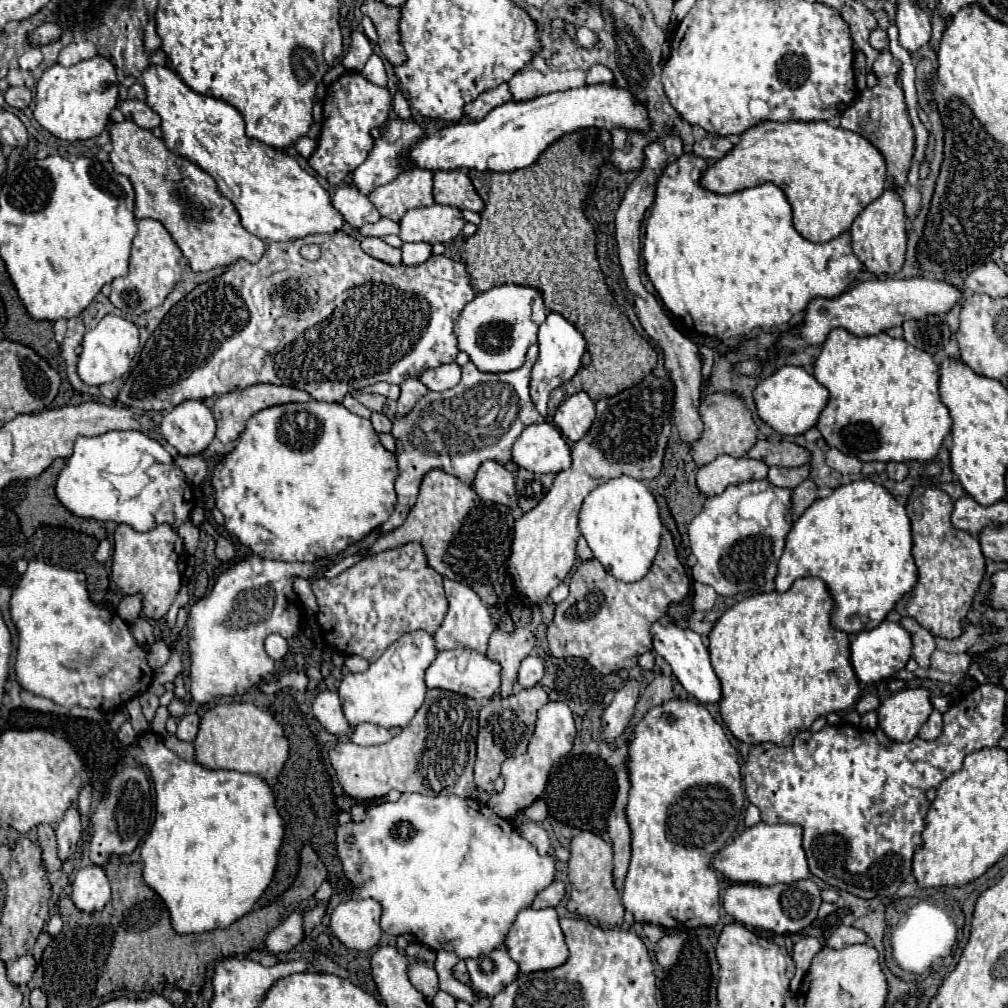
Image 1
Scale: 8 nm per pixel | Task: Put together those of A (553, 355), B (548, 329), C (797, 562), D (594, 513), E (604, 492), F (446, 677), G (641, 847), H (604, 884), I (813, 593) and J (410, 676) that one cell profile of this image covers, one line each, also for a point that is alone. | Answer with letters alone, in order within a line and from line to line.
A B
C
D E
F
G
H
I
J

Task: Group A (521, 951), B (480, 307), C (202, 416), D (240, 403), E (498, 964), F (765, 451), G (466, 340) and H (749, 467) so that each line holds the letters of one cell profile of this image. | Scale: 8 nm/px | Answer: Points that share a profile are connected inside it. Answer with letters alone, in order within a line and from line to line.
A
B G
C
D
E
F
H

